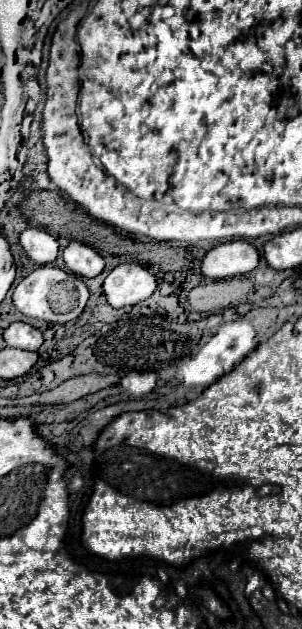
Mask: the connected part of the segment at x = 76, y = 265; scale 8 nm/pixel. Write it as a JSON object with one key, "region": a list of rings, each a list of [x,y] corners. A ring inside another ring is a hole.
{"region":[[[70,242],[64,248],[62,258],[66,262],[66,268],[82,278],[94,278],[104,270],[104,258],[82,242]]]}

